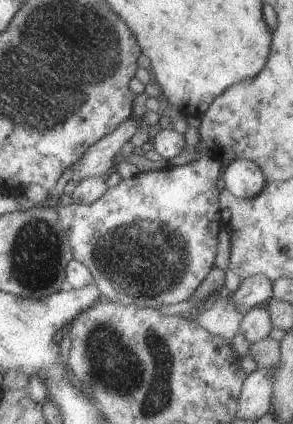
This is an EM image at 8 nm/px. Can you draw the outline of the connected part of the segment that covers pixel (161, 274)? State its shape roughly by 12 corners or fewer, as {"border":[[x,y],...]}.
{"border":[[205,153],[59,205],[104,299],[191,299],[218,259]]}

